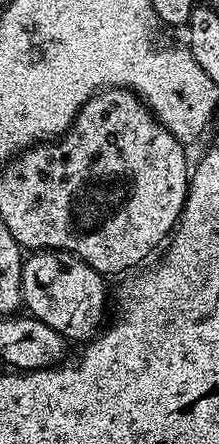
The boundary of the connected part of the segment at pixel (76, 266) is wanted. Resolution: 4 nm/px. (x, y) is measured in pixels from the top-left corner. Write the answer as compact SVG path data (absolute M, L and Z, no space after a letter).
M35 251L22 264L22 302L25 310L35 319L44 321L44 325L59 331L67 341L89 340L103 326L106 283L107 280L90 270L83 259L66 251Z

